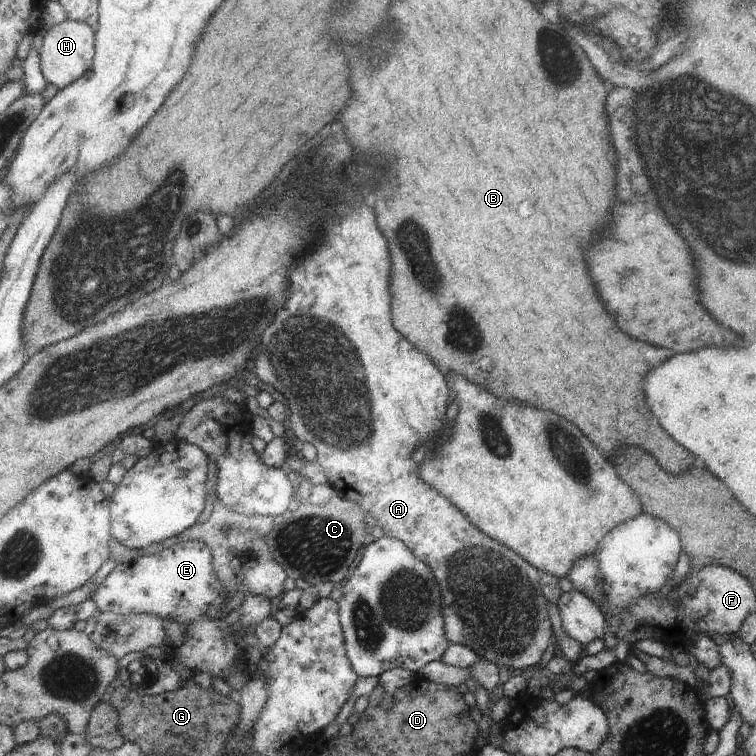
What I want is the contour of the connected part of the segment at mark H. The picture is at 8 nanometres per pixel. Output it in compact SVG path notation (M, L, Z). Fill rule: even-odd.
M67 18L43 34L40 57L43 74L49 83L61 90L92 70L96 58L96 31L90 24Z

